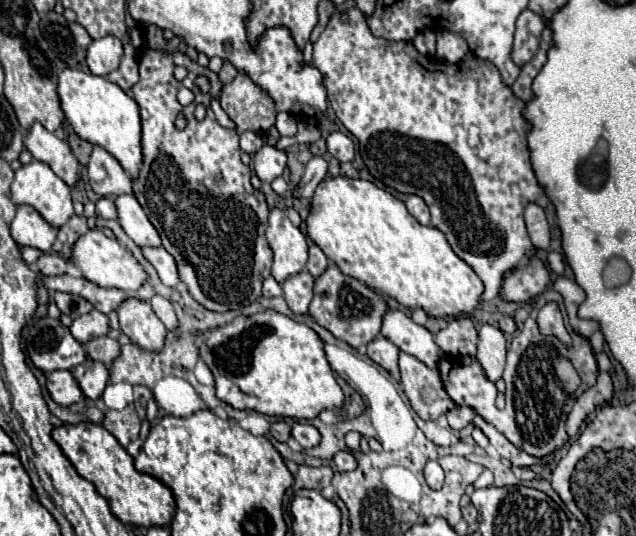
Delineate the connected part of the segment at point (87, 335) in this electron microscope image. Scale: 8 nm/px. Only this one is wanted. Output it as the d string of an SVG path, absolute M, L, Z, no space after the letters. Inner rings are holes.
M92 309L90 313L80 315L78 319L74 319L74 323L70 327L72 335L80 343L88 343L94 337L102 337L102 335L108 333L108 329L110 329L108 317L104 313L100 313L100 311L96 311L96 309Z

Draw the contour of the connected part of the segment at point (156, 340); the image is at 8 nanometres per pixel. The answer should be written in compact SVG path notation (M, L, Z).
M128 297L116 309L120 331L148 351L160 351L166 337L164 323L156 317L148 301Z

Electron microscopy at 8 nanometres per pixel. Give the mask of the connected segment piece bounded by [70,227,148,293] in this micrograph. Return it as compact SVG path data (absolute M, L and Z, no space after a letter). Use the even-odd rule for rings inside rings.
M98 227L88 229L88 233L84 233L74 243L70 261L82 271L84 279L96 283L98 287L114 287L114 289L122 289L122 291L134 293L148 279L146 273L144 273L144 269L140 267L140 263L132 257L132 253L128 249L124 249L116 239L106 237L102 233L102 229L98 229Z

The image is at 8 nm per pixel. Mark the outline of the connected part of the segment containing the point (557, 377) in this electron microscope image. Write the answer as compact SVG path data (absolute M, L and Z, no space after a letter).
M532 317L526 319L522 331L518 331L518 335L510 343L508 363L504 369L504 383L506 383L506 407L498 413L478 413L478 415L486 419L490 425L494 425L512 445L524 449L526 453L532 453L534 457L544 457L552 451L562 449L564 443L568 441L568 435L564 431L564 421L574 403L574 393L578 391L582 379L574 369L572 361L568 359L568 349L554 337L540 335L536 319Z

